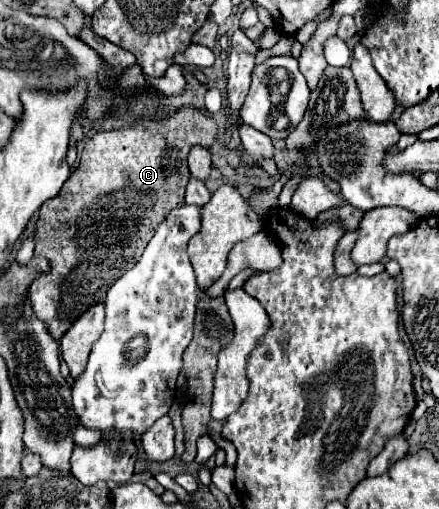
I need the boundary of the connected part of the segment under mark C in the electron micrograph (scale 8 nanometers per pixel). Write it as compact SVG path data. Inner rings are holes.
M181 106L161 118L139 120L119 130L97 132L85 142L79 168L73 170L61 192L39 208L35 230L35 254L45 256L51 270L45 276L37 276L29 286L29 300L55 340L59 340L71 322L89 306L105 300L107 288L143 254L143 248L149 244L155 228L167 218L167 212L185 202L185 186L189 182L187 154L197 144L211 146L215 136L217 124L211 116L197 108Z

